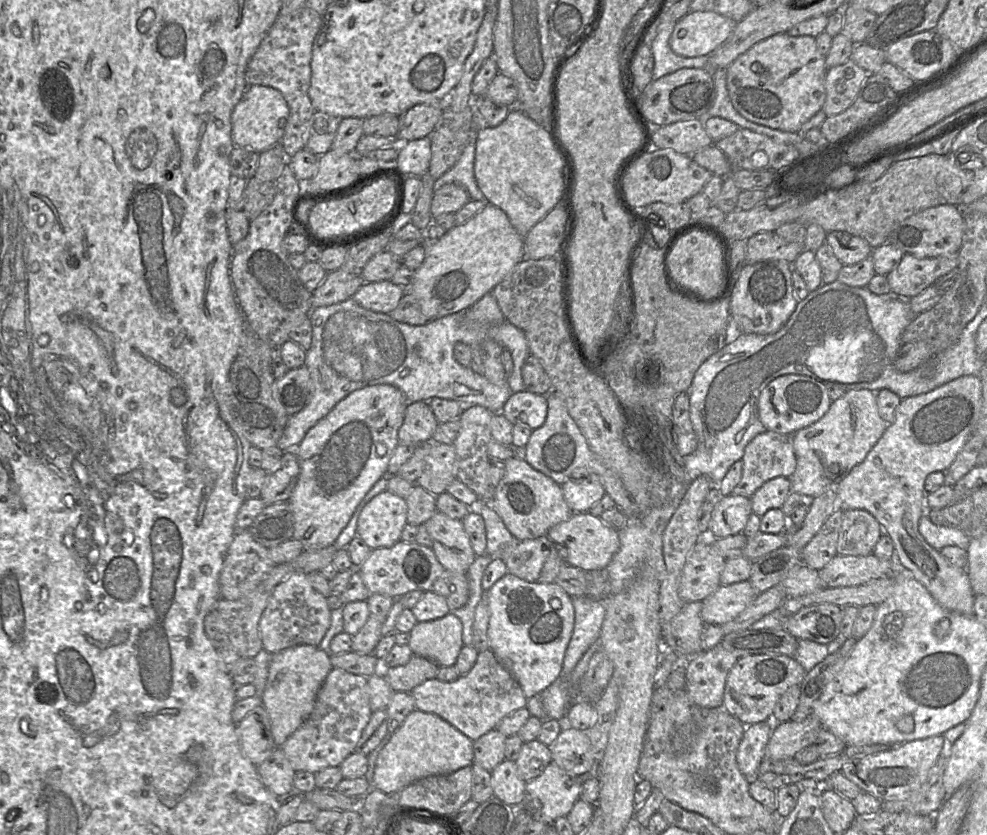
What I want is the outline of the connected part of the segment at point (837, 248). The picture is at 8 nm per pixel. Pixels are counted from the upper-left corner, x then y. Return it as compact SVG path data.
M832 231L826 235L826 243L843 265L854 265L870 256L872 247L859 237L844 231Z

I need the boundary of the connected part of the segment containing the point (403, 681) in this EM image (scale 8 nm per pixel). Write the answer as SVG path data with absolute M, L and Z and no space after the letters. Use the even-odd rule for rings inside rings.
M413 655L406 665L382 668L380 673L394 692L411 693L418 685L436 678L439 668L430 659Z

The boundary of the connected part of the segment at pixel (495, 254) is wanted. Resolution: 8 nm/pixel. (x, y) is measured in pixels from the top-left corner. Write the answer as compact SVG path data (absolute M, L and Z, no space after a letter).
M488 204L464 224L455 225L439 239L426 237L426 230L418 229L411 222L405 223L394 238L401 241L417 240L424 247L422 265L414 271L409 287L403 288L405 293L416 298L429 321L465 311L468 320L491 325L501 325L506 321L492 290L523 260L524 237L501 208Z

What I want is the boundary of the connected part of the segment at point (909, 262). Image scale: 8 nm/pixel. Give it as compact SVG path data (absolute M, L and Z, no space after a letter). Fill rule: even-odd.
M905 253L886 278L892 293L911 298L933 285L939 277L953 270L957 264L958 254L917 258Z

